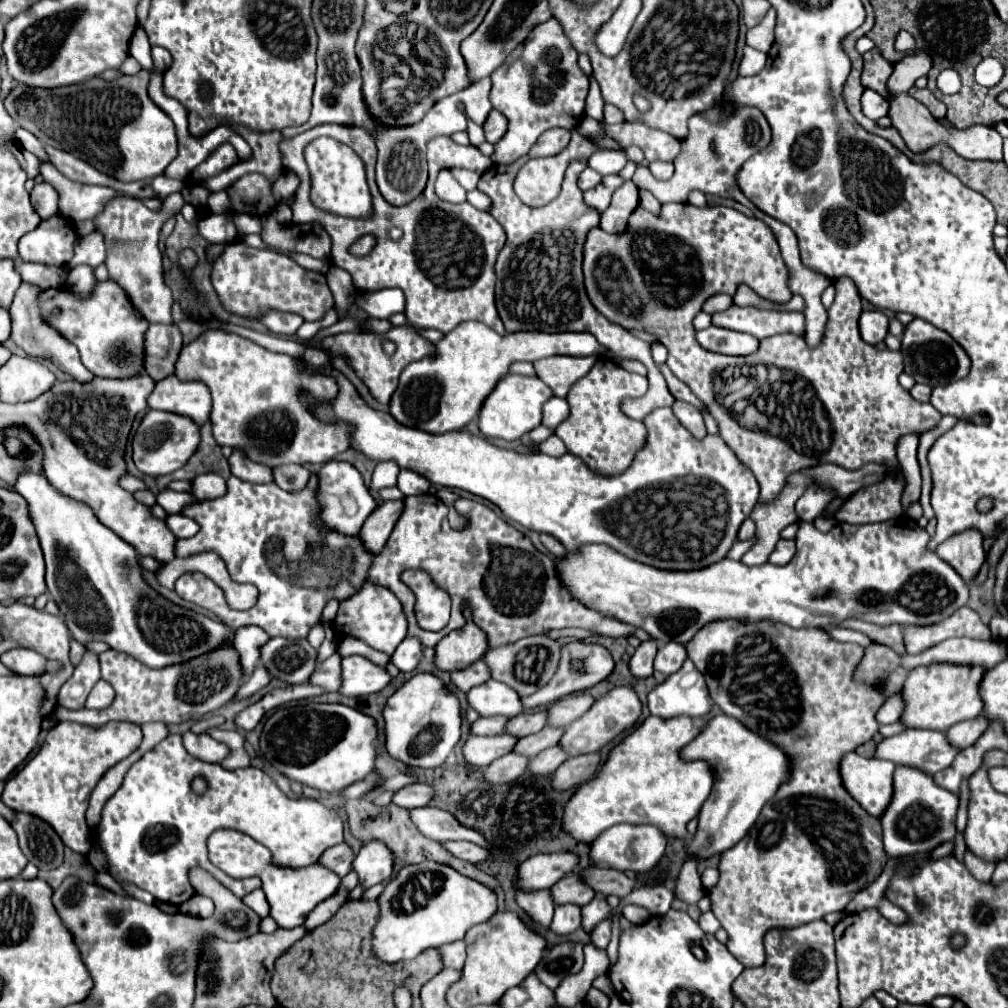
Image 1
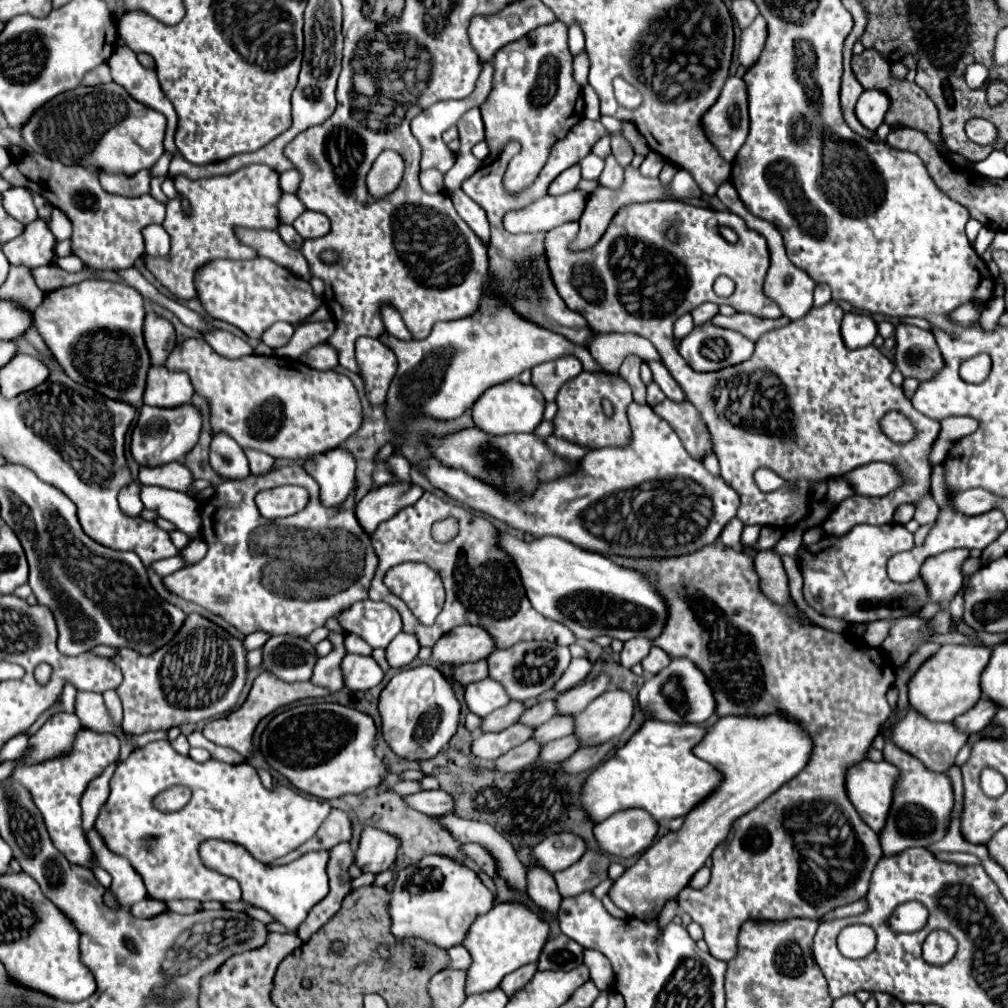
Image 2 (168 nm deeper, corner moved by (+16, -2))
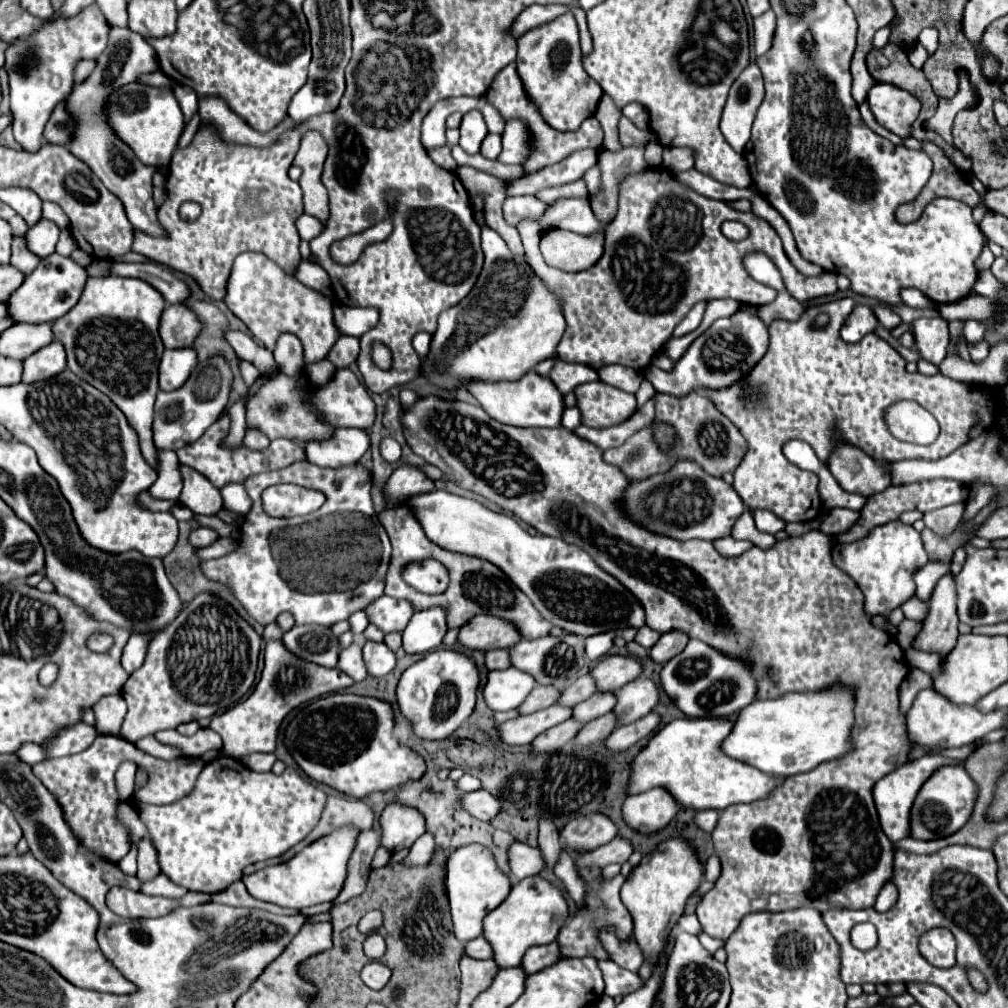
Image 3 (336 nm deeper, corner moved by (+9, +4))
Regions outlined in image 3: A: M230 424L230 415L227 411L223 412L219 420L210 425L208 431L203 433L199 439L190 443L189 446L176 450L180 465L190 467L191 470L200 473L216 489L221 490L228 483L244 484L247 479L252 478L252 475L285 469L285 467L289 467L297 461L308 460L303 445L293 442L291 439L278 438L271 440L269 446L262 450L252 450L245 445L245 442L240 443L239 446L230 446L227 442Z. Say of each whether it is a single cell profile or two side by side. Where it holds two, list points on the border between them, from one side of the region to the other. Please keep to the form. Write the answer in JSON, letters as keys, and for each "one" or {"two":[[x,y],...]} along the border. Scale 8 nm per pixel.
{"A":"one"}

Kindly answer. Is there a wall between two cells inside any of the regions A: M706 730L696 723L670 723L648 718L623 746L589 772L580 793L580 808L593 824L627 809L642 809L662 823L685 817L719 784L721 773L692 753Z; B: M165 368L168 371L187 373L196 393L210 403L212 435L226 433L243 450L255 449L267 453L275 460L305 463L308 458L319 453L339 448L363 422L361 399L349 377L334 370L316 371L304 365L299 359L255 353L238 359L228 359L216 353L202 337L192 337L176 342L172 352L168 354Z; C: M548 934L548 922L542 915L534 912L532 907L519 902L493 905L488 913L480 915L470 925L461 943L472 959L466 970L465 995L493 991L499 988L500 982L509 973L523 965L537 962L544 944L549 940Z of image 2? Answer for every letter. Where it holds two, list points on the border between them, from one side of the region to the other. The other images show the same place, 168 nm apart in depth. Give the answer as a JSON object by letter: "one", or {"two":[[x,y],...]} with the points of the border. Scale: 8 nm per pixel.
{"A":"one","B":"one","C":"one"}

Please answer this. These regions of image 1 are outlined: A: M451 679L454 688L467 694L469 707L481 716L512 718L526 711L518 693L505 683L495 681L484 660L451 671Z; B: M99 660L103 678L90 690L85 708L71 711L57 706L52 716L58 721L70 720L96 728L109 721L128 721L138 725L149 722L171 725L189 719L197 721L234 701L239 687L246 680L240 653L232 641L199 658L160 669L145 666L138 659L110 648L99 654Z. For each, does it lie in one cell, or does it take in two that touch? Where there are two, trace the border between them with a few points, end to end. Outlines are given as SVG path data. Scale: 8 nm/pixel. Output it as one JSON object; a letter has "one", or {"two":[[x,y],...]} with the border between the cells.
{"A":{"two":[[491,678],[474,686],[467,694]]},"B":{"two":[[102,678],[113,689],[113,701],[107,707],[100,710],[85,708]]}}

